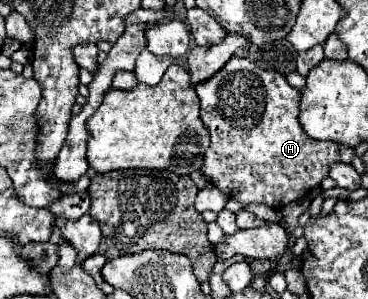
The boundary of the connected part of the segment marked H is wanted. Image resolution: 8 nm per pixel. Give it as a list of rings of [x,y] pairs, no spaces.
[[[232,57],[210,81],[198,83],[196,93],[200,97],[200,117],[210,133],[210,147],[204,155],[202,173],[218,187],[226,197],[240,201],[244,207],[250,203],[264,203],[268,207],[280,209],[296,199],[302,199],[310,189],[318,187],[322,179],[328,177],[332,163],[340,161],[340,145],[334,141],[318,141],[304,133],[298,123],[300,91],[288,85],[286,77],[278,71],[260,69],[250,59]]]

